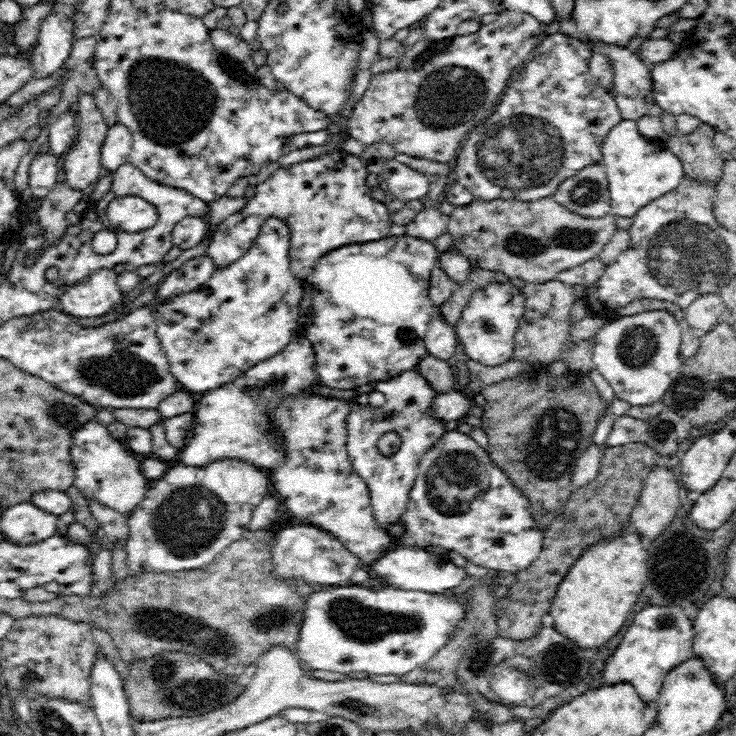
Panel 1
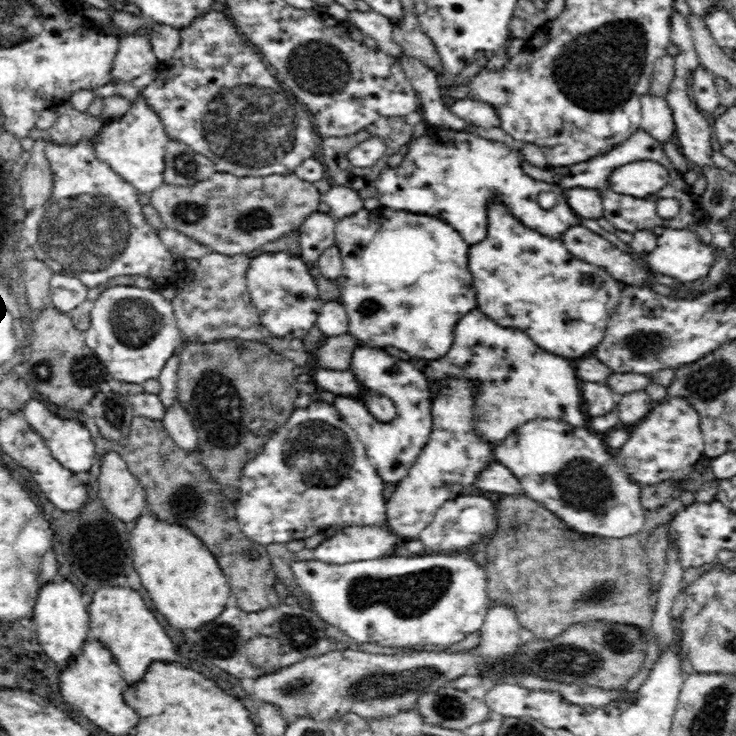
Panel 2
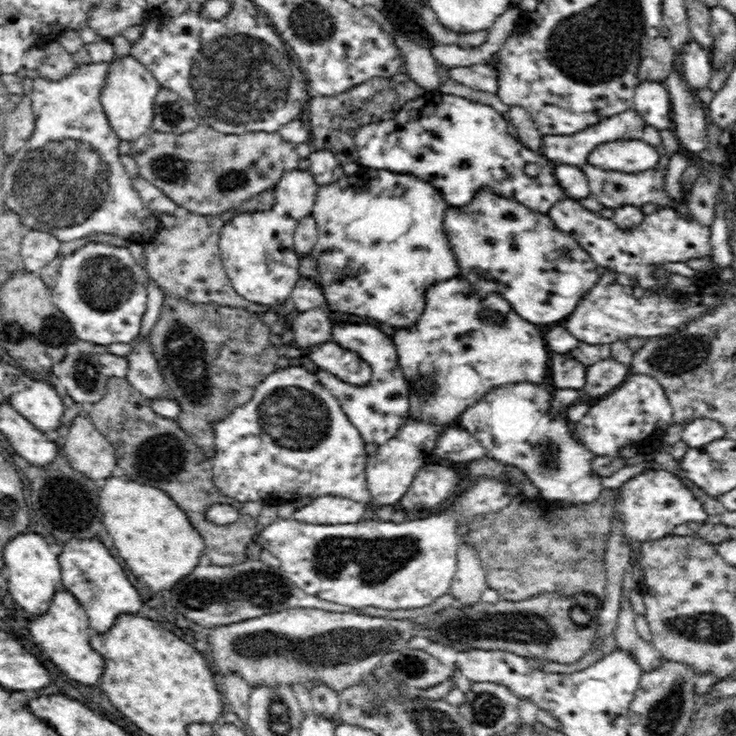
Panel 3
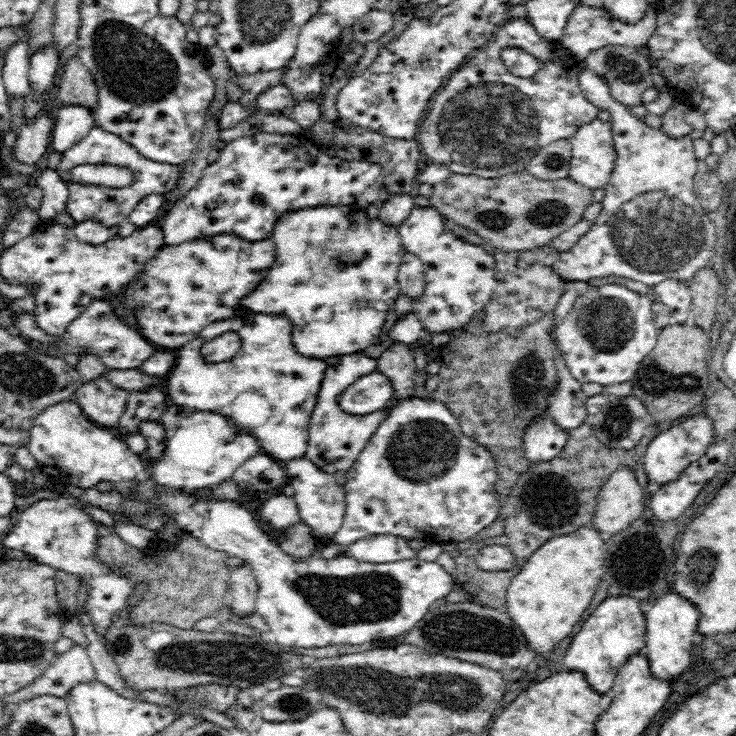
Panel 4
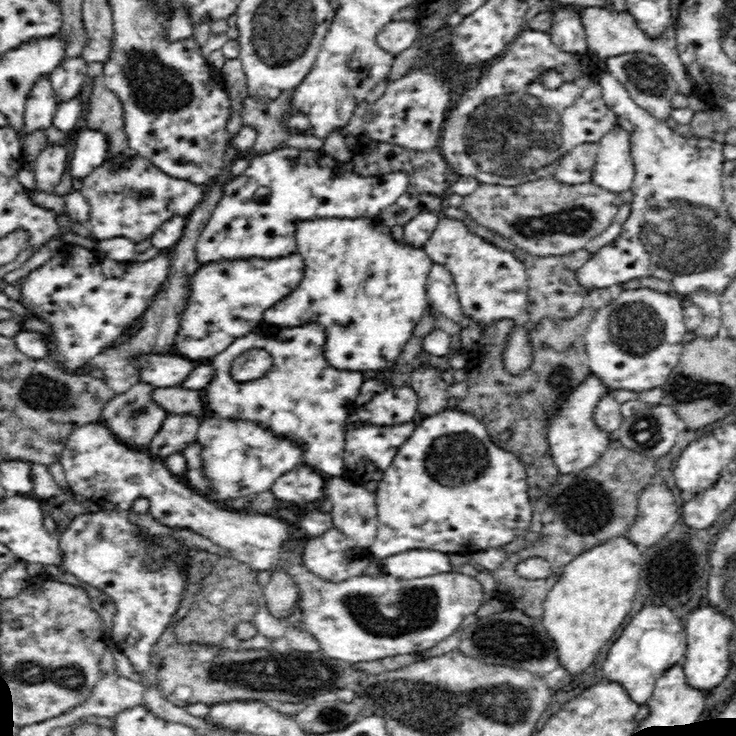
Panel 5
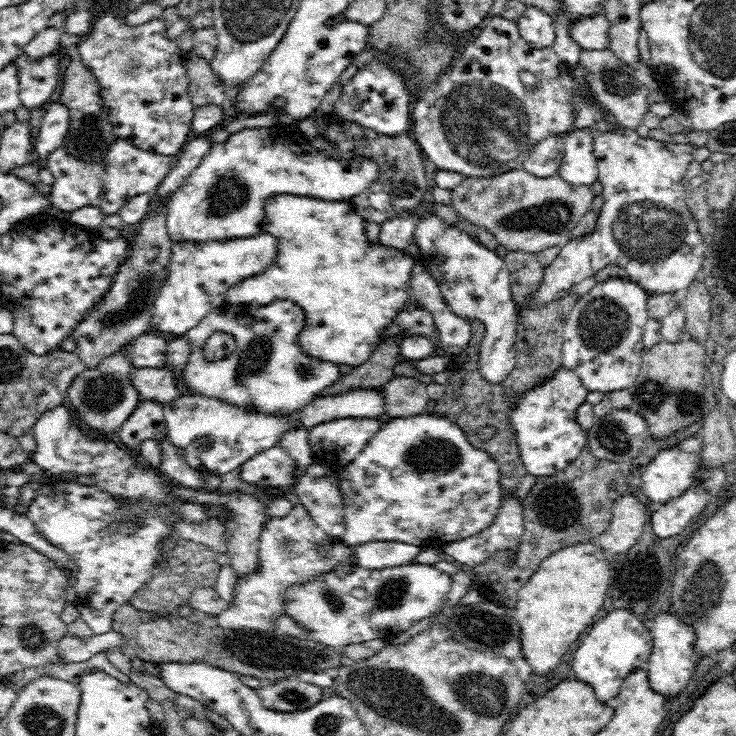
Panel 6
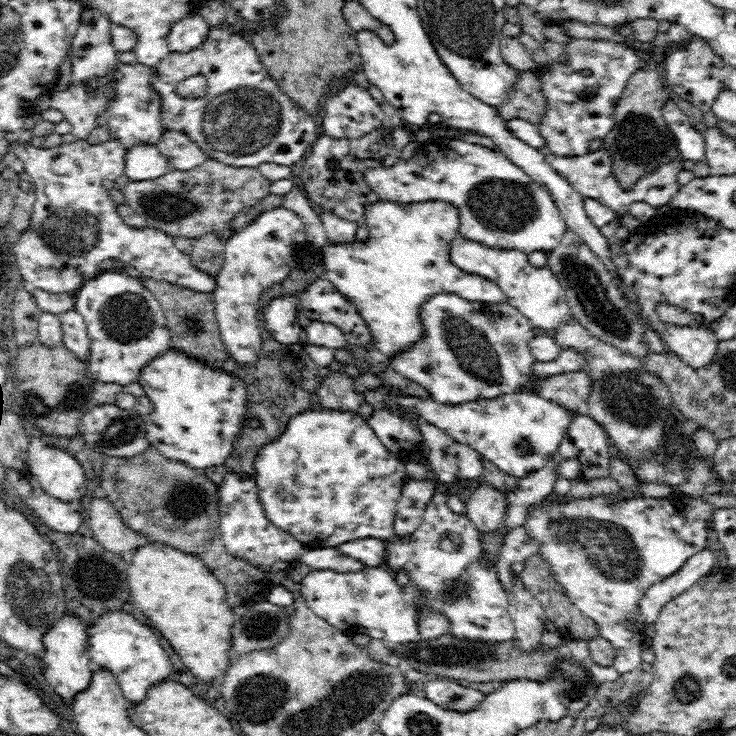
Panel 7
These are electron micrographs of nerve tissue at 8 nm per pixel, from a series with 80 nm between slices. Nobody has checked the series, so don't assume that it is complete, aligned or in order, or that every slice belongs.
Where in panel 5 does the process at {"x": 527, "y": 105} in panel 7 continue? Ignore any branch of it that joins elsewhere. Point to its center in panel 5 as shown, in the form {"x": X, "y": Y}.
{"x": 265, "y": 117}

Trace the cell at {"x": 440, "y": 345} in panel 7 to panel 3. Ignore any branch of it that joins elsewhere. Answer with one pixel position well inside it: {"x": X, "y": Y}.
{"x": 464, "y": 358}

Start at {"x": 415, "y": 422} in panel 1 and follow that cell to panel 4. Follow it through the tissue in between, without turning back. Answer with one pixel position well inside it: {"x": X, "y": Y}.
{"x": 334, "y": 439}

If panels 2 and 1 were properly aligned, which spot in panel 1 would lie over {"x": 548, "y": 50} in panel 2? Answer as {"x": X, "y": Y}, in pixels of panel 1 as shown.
{"x": 222, "y": 81}

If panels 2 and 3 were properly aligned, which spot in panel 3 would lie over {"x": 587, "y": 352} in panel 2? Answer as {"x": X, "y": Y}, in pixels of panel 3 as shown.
{"x": 562, "y": 325}

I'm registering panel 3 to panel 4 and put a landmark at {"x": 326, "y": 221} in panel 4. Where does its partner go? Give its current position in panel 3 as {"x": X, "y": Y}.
{"x": 391, "y": 184}

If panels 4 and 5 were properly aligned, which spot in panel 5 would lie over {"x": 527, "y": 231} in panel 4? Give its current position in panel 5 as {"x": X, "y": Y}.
{"x": 552, "y": 239}

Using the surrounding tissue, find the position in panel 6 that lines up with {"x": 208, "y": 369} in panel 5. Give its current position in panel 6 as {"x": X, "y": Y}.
{"x": 174, "y": 350}

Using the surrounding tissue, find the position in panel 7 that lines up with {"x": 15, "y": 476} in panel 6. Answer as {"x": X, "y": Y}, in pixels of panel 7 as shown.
{"x": 718, "y": 497}

